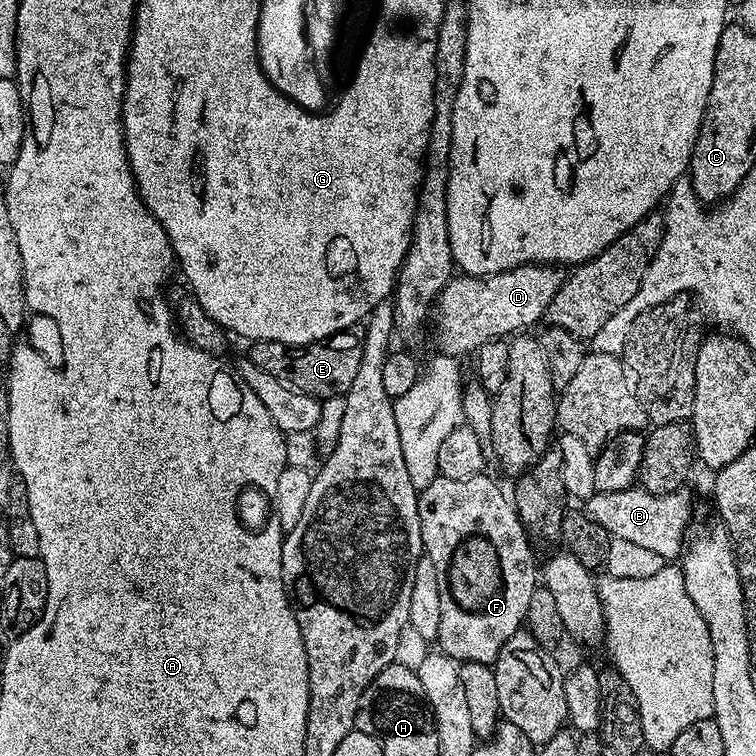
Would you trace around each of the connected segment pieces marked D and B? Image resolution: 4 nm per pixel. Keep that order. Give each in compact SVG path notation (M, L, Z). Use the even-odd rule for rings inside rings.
M548 262L523 264L485 276L453 275L435 298L435 351L442 356L471 357L486 342L531 329L528 328L531 324L547 317L550 301L558 294L561 279L561 269Z
M639 486L617 492L597 491L586 501L586 514L602 526L611 538L634 542L635 546L660 555L665 562L672 562L676 555L677 559L685 551L686 537L689 535L688 515L692 512L692 500L686 493L677 490L659 496Z

